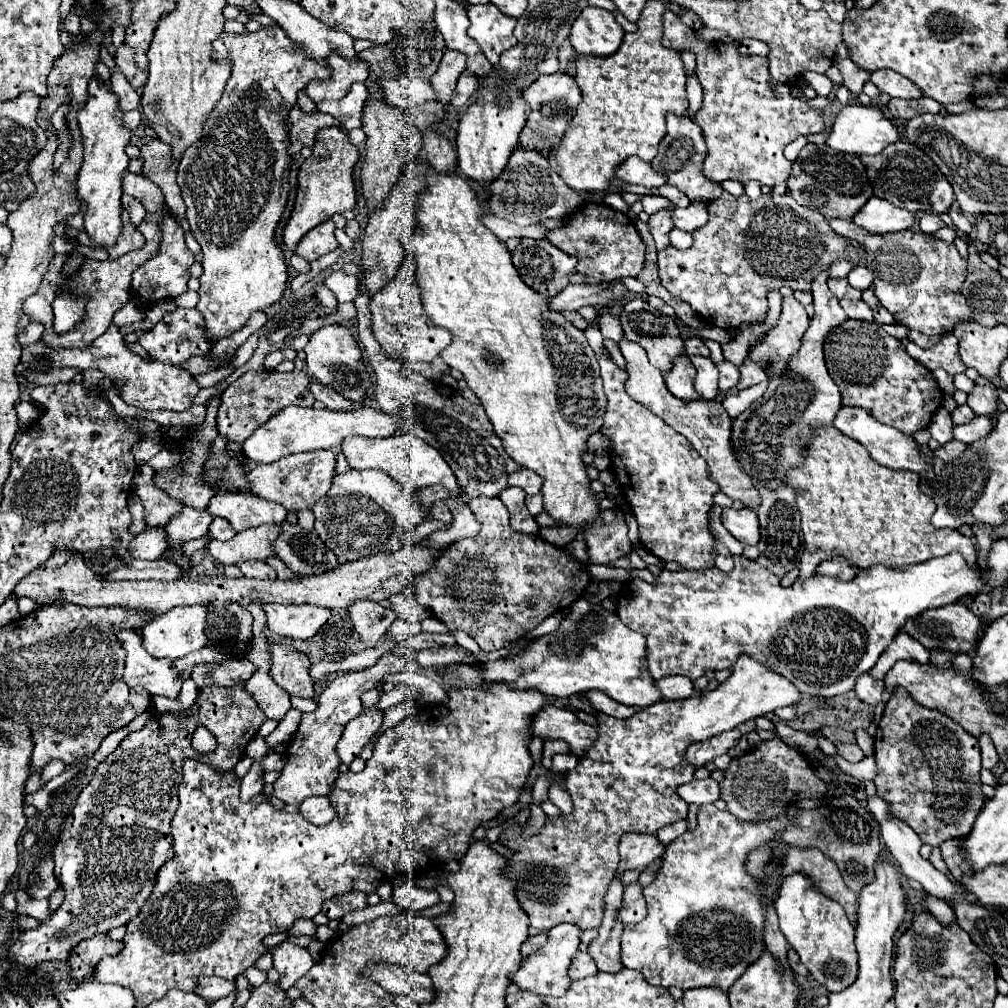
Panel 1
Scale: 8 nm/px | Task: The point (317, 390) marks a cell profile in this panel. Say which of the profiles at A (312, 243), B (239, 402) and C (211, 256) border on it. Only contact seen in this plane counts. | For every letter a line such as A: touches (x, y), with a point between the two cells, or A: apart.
A: apart
B: touches (310, 392)
C: apart

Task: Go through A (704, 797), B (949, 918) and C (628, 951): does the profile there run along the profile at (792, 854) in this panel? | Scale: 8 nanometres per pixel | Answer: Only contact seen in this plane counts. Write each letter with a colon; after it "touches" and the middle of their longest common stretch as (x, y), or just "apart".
A: apart
B: apart
C: touches (782, 861)

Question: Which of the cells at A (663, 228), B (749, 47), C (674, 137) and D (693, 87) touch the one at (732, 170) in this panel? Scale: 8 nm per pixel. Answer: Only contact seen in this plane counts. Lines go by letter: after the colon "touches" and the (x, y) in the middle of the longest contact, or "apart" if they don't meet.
A: apart
B: touches (747, 55)
C: touches (706, 149)
D: touches (702, 93)

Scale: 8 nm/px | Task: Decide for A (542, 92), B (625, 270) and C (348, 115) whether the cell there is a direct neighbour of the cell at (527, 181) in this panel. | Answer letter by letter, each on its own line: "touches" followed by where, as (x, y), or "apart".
A: touches (532, 150)
B: touches (575, 209)
C: apart

